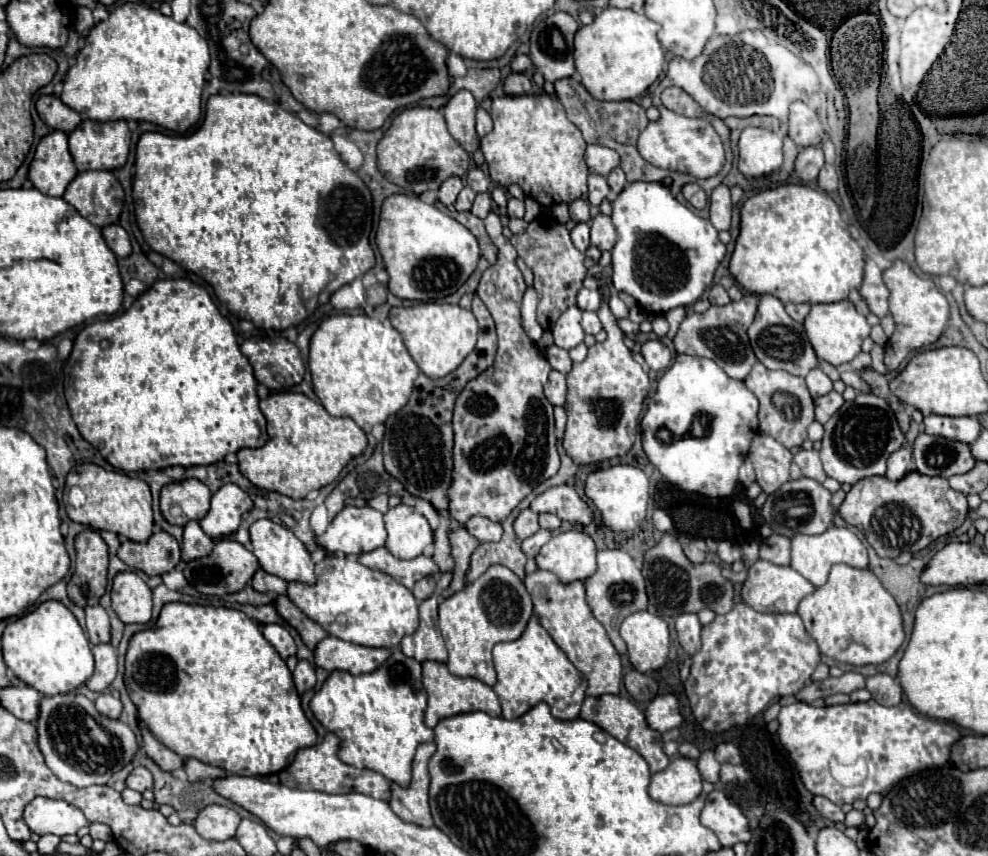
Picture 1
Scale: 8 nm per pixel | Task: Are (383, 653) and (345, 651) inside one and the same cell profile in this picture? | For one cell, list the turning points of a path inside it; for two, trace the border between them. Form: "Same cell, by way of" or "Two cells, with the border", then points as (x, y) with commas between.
Same cell, by way of (364, 652)

